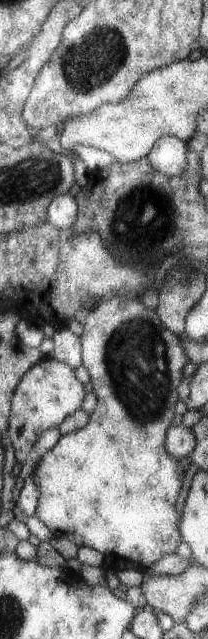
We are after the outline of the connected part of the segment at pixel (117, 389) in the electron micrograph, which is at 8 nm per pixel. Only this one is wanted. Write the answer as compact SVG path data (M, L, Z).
M112 298L102 302L96 310L87 312L87 318L81 334L83 348L83 366L92 377L91 383L94 386L98 399L90 417L88 426L83 429L61 435L58 442L48 452L42 456L38 462L34 478L40 488L40 502L38 504L38 515L44 524L50 528L54 536L63 536L75 543L78 547L92 547L102 552L102 554L116 554L128 562L132 562L137 569L148 570L150 567L163 559L166 555L171 555L180 544L180 534L178 534L178 514L176 514L176 498L182 486L182 476L184 476L184 466L178 464L178 458L172 458L166 452L166 442L168 431L176 422L177 416L174 412L176 400L176 386L182 380L182 368L188 362L188 356L181 344L180 336L172 334L166 326L162 324L158 316L157 309L146 308L141 300L122 300L122 298Z

